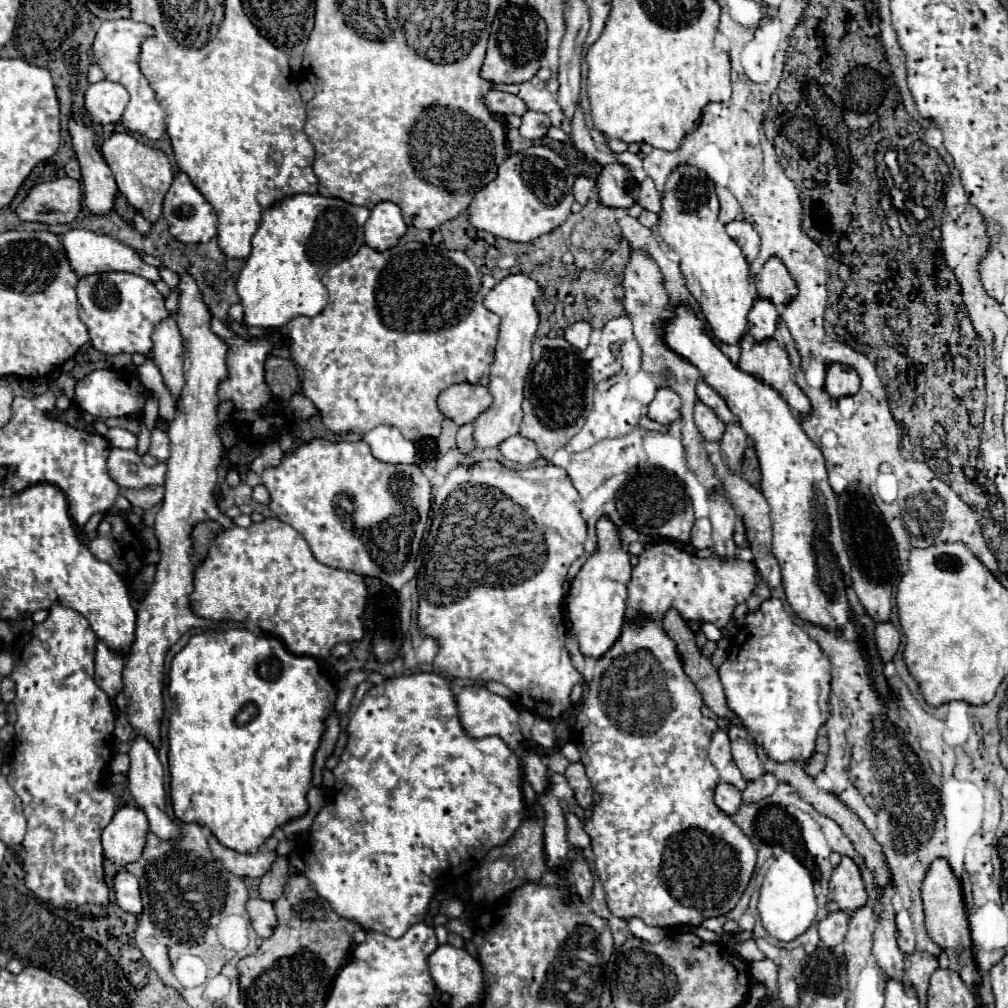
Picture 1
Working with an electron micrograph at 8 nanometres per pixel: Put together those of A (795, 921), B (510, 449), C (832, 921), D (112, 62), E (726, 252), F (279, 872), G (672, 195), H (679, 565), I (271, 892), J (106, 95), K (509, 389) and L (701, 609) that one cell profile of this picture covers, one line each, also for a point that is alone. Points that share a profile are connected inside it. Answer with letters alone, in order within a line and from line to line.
A
B
C
D
E G
F I
H L
J
K

